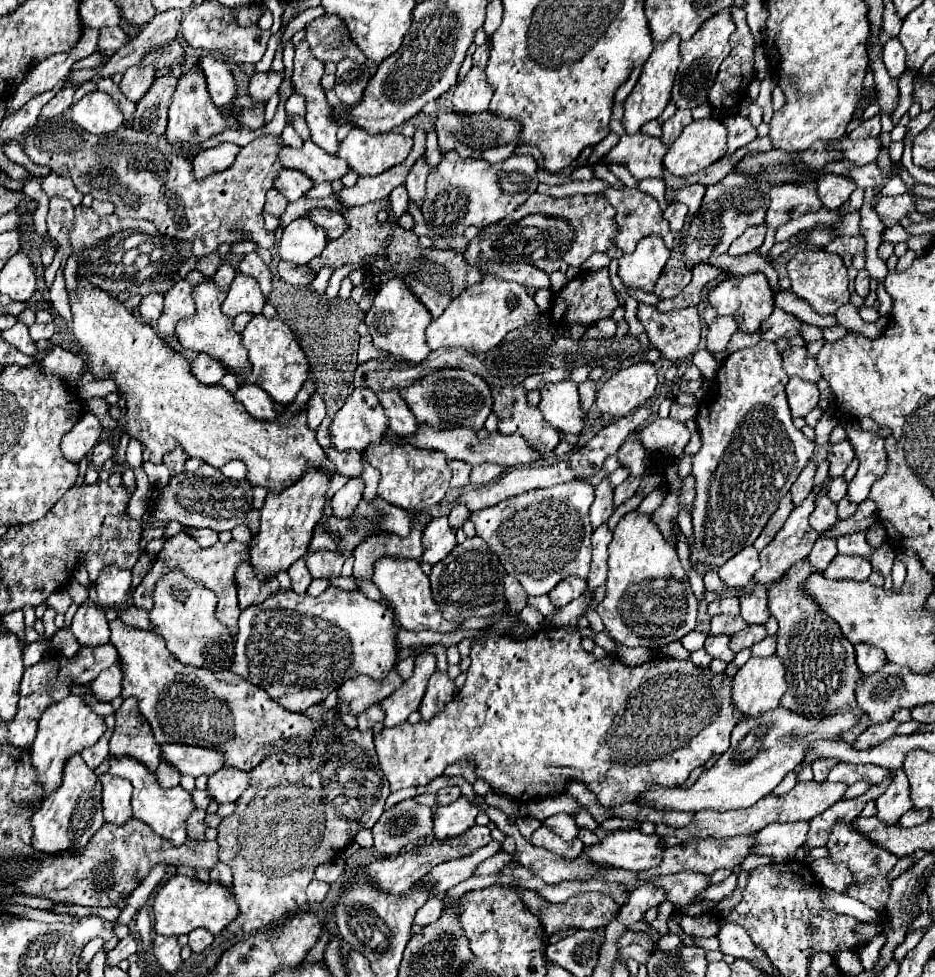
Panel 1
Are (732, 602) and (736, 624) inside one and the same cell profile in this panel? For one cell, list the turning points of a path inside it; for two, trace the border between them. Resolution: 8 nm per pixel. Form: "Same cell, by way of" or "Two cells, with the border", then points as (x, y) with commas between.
Two cells, with the border (710, 618), (713, 618), (715, 615), (720, 614), (740, 616)

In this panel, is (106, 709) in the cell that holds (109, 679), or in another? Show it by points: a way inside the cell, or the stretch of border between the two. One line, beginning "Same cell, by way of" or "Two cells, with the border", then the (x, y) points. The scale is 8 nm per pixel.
Two cells, with the border (95, 698), (101, 702), (111, 702)

